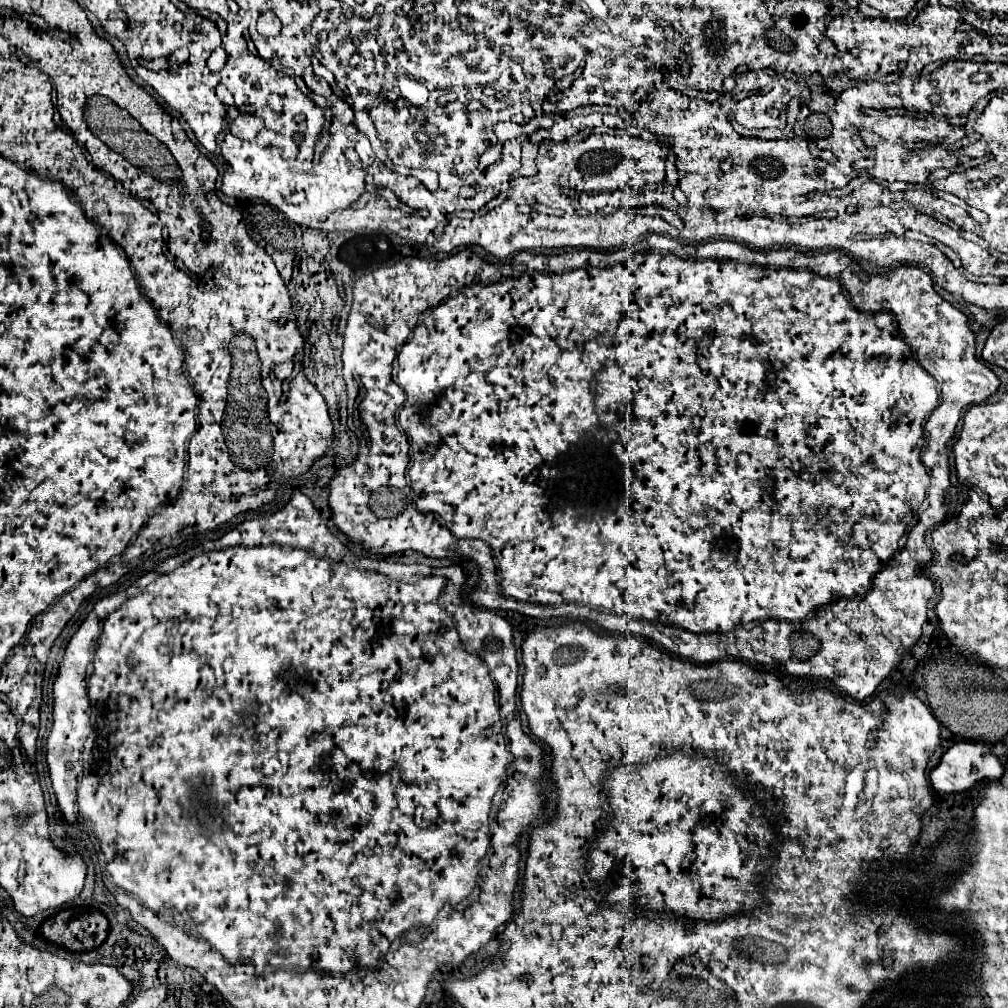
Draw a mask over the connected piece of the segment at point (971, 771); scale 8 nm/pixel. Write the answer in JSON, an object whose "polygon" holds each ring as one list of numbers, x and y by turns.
{"polygon":[[957,742,931,772,931,782,937,792,963,792,977,782,999,780,1001,776,1003,766,987,744]]}

